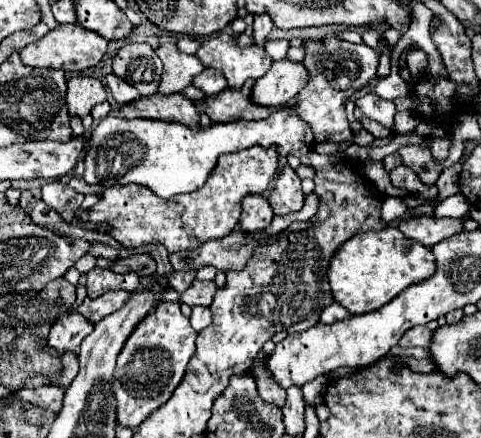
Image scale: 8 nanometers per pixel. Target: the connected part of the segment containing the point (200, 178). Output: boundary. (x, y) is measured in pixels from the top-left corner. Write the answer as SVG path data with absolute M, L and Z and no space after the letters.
M290 110L272 112L266 120L234 120L228 124L212 124L210 128L188 128L182 124L160 120L126 120L120 116L104 118L90 134L90 148L84 156L86 184L126 186L138 184L150 188L156 196L168 200L176 194L198 190L214 170L222 154L240 152L252 146L274 146L280 156L304 156L314 148L310 126Z

